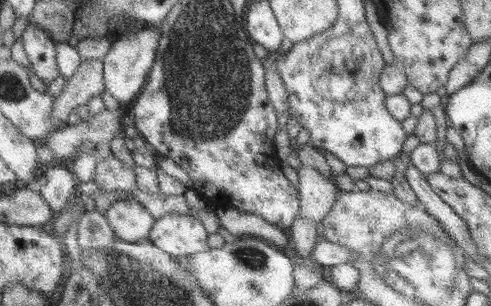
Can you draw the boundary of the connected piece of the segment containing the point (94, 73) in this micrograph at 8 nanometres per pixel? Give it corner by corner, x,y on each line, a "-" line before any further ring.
103,60
83,61
76,74
68,80
63,91
55,98
51,116
61,125
65,125
74,108
87,104
91,98
105,90

